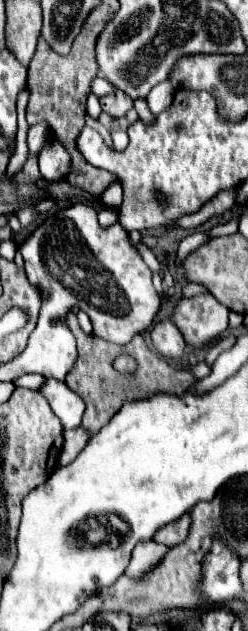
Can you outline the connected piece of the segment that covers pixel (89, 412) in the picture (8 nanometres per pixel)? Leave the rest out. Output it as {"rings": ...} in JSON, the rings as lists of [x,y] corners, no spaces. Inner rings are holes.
{"rings":[[[69,312],[65,316],[65,322],[67,322],[69,330],[73,332],[73,336],[77,338],[77,350],[79,350],[79,358],[77,358],[71,374],[67,374],[65,382],[71,390],[75,390],[83,398],[83,402],[85,402],[83,426],[89,426],[93,432],[101,430],[111,420],[111,416],[121,408],[121,404],[125,404],[125,402],[147,398],[147,396],[153,396],[159,392],[181,396],[195,382],[195,376],[191,372],[181,370],[177,366],[171,366],[167,362],[167,358],[163,358],[159,352],[149,350],[141,334],[133,336],[133,340],[125,346],[115,346],[95,334],[85,334],[77,322],[75,312]],[[117,354],[131,354],[135,360],[139,360],[137,372],[131,376],[123,376],[123,374],[115,372],[113,360]],[[183,382],[185,382],[185,390],[183,390]]]}

